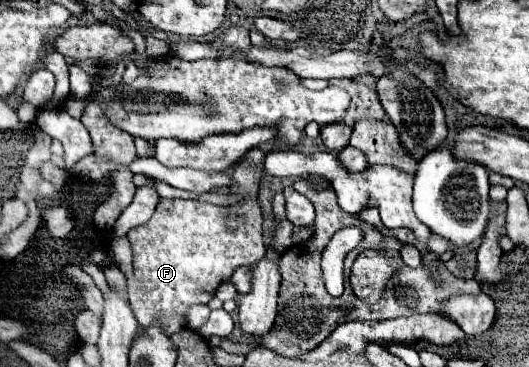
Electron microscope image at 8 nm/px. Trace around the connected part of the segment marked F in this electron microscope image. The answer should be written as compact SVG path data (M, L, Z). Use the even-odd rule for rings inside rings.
M251 148L245 154L245 160L241 166L237 166L231 172L231 184L229 184L229 194L241 196L241 202L229 204L229 206L217 206L209 202L199 202L199 200L161 200L157 204L155 214L151 216L149 222L131 228L127 232L127 238L133 248L133 280L129 282L129 304L131 310L137 318L137 322L145 328L153 322L153 318L161 318L165 332L173 334L175 330L181 330L185 326L185 312L191 304L207 304L213 296L215 290L221 282L229 280L231 274L239 266L255 264L259 258L265 254L265 244L261 240L261 208L257 202L257 192L259 192L259 182L263 178L261 172L261 162L265 160L265 152L261 148ZM229 216L241 218L245 222L237 222L235 228L229 226Z

